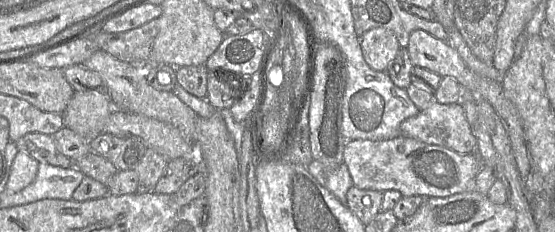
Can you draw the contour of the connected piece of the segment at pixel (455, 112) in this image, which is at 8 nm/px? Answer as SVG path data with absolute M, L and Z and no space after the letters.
M433 101L400 124L400 135L447 147L460 154L476 152L477 139L460 102L441 104Z

